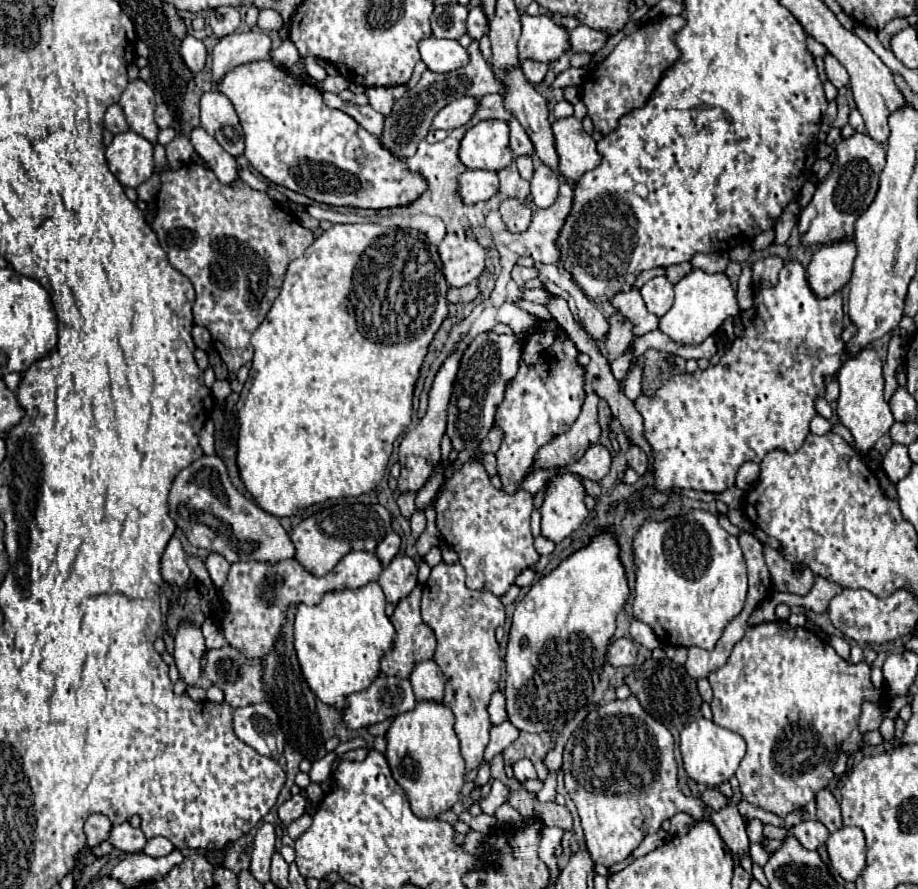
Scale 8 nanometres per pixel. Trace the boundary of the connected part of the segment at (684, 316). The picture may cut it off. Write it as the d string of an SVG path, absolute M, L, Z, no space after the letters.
M695 269L691 275L683 277L675 285L675 303L673 307L659 319L661 333L669 335L671 341L679 345L699 345L703 343L711 333L719 329L723 319L737 315L739 305L735 299L735 291L731 289L731 283L725 273L709 275L701 269Z

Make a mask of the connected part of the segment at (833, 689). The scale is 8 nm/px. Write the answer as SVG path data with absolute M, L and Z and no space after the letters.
M773 621L773 623L761 623L761 625L755 625L755 627L749 627L743 635L743 639L733 647L733 653L729 657L729 661L713 671L709 675L709 683L713 687L713 701L711 701L711 711L713 711L713 721L719 725L719 727L725 727L733 733L739 733L743 737L743 741L747 743L747 753L737 769L737 779L739 779L739 787L741 787L741 793L745 797L745 801L749 801L751 805L755 807L761 807L763 811L769 811L769 813L775 813L779 817L787 817L791 811L795 809L801 809L805 807L807 803L811 803L817 795L817 791L825 789L827 783L833 779L833 765L837 761L837 755L841 751L841 743L849 737L849 733L859 725L859 715L861 715L861 705L863 701L871 701L875 705L881 705L885 703L885 691L883 689L877 689L873 687L871 679L869 679L869 665L867 663L857 663L857 665L851 665L847 663L843 657L839 657L835 653L835 649L823 641L819 635L815 635L813 631L805 629L805 627L791 627L787 621Z

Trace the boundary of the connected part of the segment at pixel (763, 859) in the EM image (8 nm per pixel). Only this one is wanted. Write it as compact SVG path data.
M751 843L749 845L749 857L751 857L753 863L757 863L757 865L763 867L767 863L767 859L769 859L769 853L759 843Z

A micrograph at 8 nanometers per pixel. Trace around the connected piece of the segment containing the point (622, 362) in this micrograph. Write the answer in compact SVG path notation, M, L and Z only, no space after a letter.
M631 341L631 345L629 345L629 349L625 349L625 353L621 353L621 355L611 363L611 369L613 369L613 375L615 375L617 381L623 381L623 379L627 377L627 369L629 369L629 365L631 365L629 355L633 357L633 341Z

